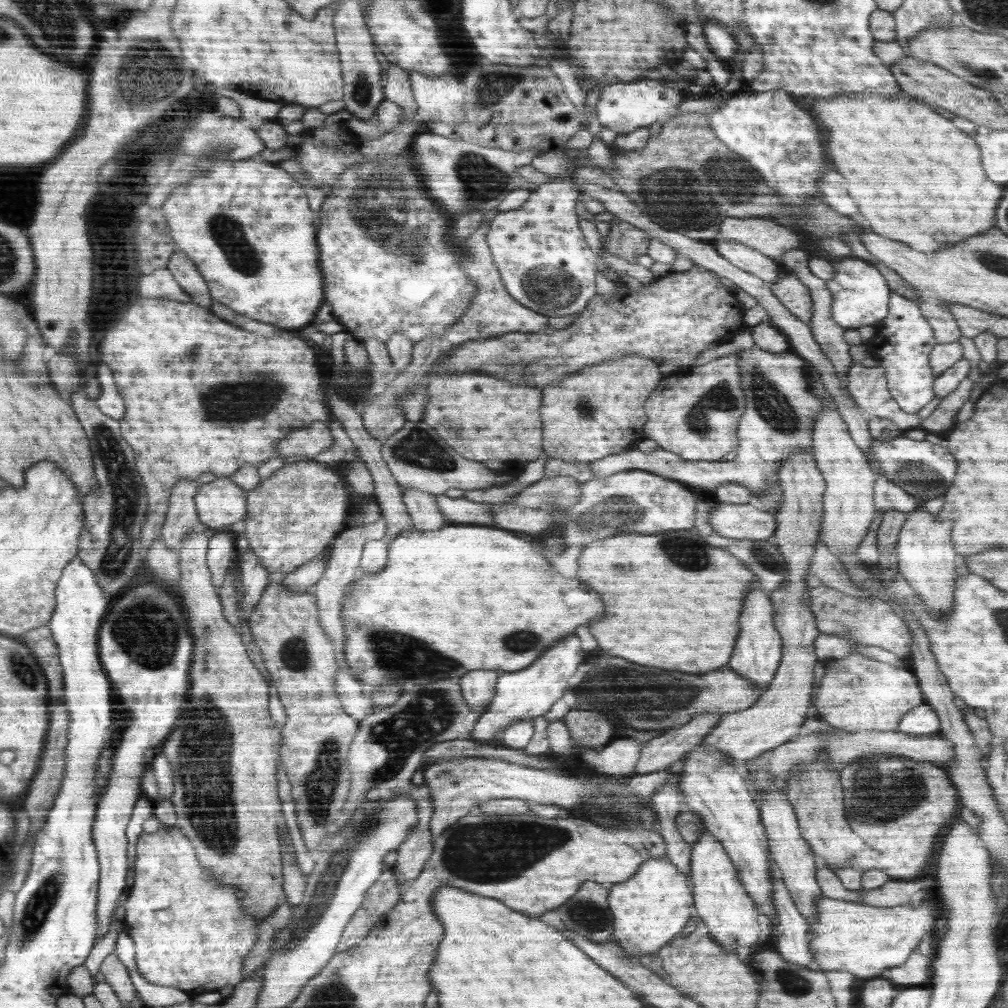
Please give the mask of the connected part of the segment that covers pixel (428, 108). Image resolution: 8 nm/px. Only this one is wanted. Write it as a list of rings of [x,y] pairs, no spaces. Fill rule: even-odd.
[[[408,72],[408,76],[415,103],[425,120],[438,119],[443,126],[450,127],[462,123],[465,112],[462,76],[448,73],[429,78],[419,72]]]

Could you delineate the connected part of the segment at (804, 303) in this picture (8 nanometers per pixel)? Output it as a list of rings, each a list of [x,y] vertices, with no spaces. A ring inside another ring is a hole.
[[[788,273],[770,285],[771,293],[796,318],[808,324],[813,313],[813,300],[809,288],[796,275]]]

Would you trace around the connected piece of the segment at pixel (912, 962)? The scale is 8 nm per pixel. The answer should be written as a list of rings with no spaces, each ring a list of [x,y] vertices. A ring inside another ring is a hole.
[[[916,948],[910,953],[906,962],[898,966],[885,968],[879,976],[894,982],[894,984],[902,984],[902,986],[916,984],[918,986],[920,982],[927,982],[932,959],[932,956],[926,956]]]

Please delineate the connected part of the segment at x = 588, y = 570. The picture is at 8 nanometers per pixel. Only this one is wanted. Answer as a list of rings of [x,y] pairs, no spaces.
[[[696,529],[690,530],[673,530],[674,534],[617,534],[604,540],[596,540],[586,546],[578,555],[578,578],[582,582],[586,582],[588,586],[594,586],[594,590],[602,590],[602,598],[606,598],[606,606],[610,606],[610,610],[606,610],[606,618],[602,618],[602,622],[594,622],[594,626],[588,626],[592,636],[598,642],[598,652],[602,655],[612,655],[614,657],[626,658],[638,664],[646,664],[646,666],[656,666],[656,668],[664,668],[664,670],[680,670],[682,673],[688,674],[704,674],[712,670],[725,667],[732,658],[732,648],[734,648],[734,640],[738,636],[738,614],[740,614],[740,606],[742,606],[742,598],[744,592],[748,590],[750,584],[757,586],[757,578],[754,573],[745,567],[735,556],[732,556],[727,550],[720,547],[710,546],[702,535],[696,532]]]

